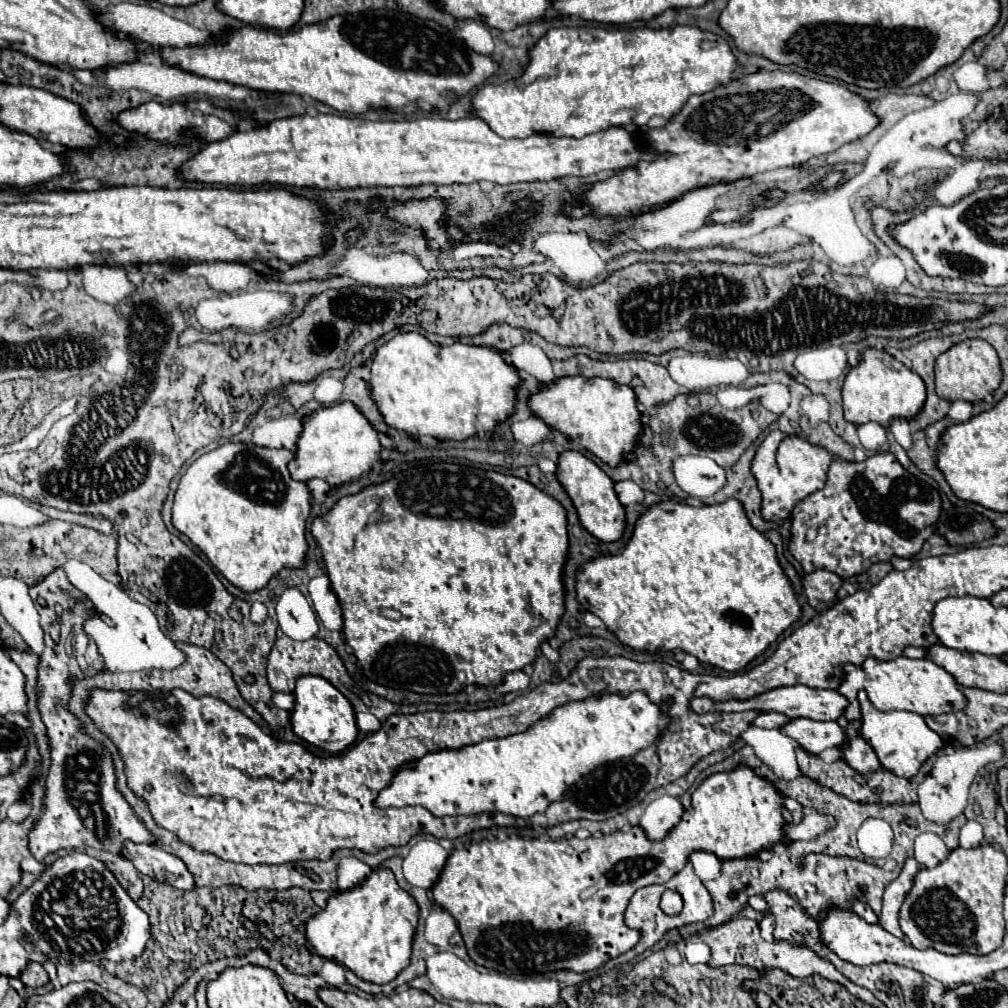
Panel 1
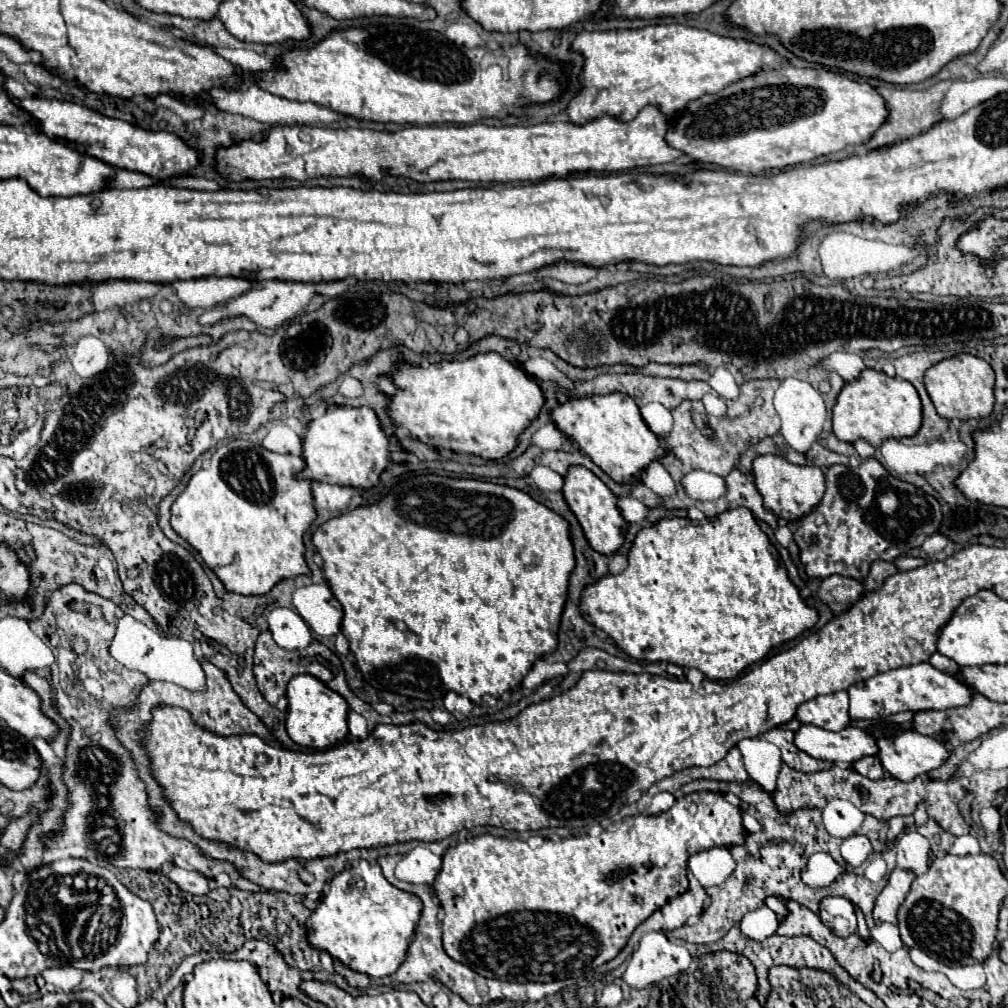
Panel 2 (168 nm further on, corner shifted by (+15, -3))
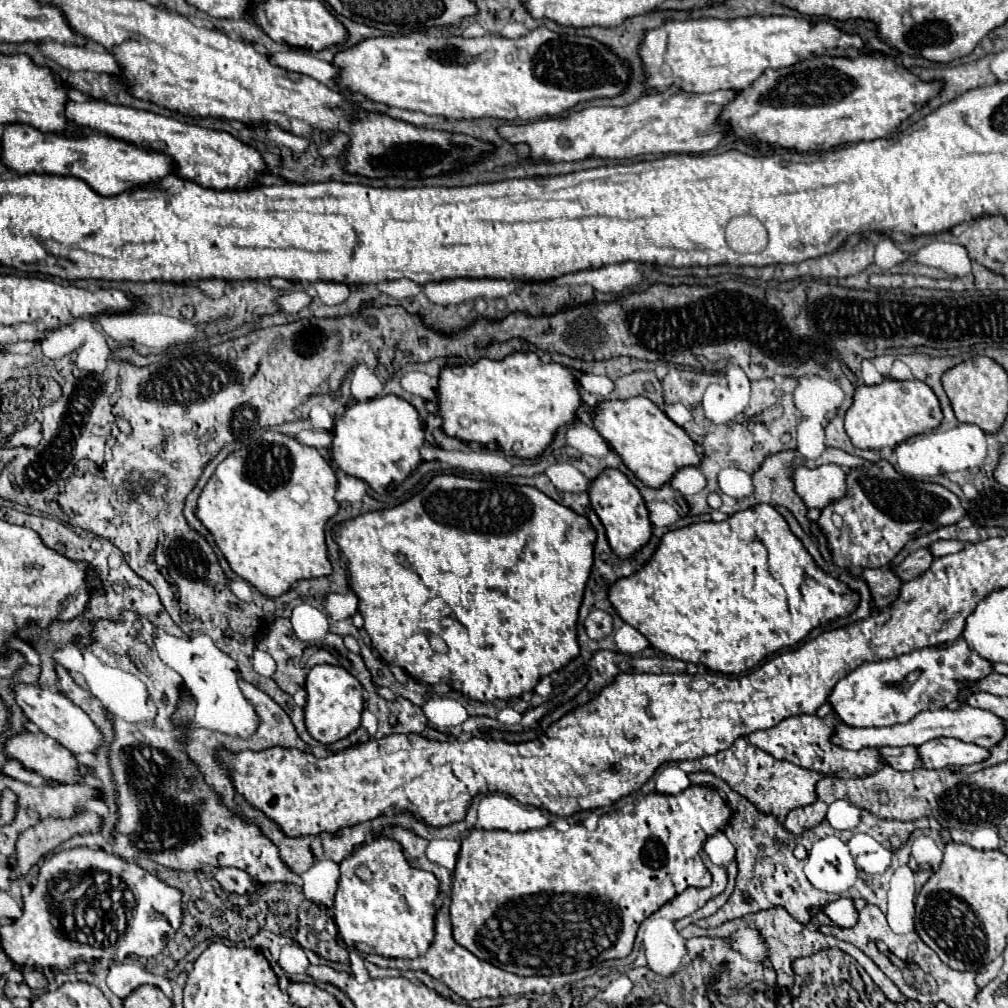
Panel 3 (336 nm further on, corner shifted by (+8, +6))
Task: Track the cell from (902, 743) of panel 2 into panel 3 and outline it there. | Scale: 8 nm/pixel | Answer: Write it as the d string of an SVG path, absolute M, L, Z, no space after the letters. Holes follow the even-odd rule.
M935 738L917 746L917 754L923 768L945 768L945 766L963 766L975 764L989 756L987 748L977 744L967 744L955 738Z

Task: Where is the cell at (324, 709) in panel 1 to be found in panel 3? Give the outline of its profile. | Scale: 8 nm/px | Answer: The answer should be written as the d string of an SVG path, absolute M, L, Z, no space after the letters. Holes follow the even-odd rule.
M331 664L311 668L305 680L305 690L307 690L307 704L303 708L305 726L315 740L319 740L321 744L331 744L359 728L363 712L363 686L345 668Z

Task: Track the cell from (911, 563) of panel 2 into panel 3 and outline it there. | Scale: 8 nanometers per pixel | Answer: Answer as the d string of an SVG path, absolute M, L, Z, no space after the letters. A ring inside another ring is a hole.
M939 540L935 544L929 546L929 552L939 558L939 556L947 556L947 554L953 554L953 552L959 552L959 548L963 548L965 544L959 542L959 540Z

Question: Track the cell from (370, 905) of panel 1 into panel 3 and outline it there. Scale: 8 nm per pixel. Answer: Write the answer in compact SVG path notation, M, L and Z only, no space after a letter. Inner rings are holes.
M373 838L371 842L363 844L357 852L347 856L341 864L341 878L339 890L335 894L335 902L331 908L333 922L337 926L339 936L349 948L355 948L363 954L379 954L385 958L417 958L427 952L433 934L435 934L435 898L439 894L439 882L431 872L417 870L405 862L401 846L389 838ZM367 864L373 872L373 882L363 884L355 876L355 866Z

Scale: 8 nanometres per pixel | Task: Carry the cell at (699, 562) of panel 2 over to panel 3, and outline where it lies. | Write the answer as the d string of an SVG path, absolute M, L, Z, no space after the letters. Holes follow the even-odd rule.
M757 504L753 508L735 512L723 522L693 522L689 526L665 532L663 538L661 538L661 544L657 546L655 554L645 564L645 568L641 572L637 572L637 574L627 576L627 578L619 578L615 584L611 584L611 588L607 590L607 598L613 604L613 608L617 610L619 618L623 622L627 622L629 626L633 626L637 632L641 632L655 650L659 650L659 652L663 652L667 656L673 656L677 660L683 660L683 662L703 664L705 668L709 668L713 672L721 672L721 674L749 672L751 668L755 668L759 662L772 657L778 650L781 651L798 645L801 640L804 640L809 635L811 628L823 626L823 624L827 624L829 620L833 620L837 616L847 616L849 612L855 610L855 606L859 602L859 596L855 592L851 592L843 582L831 578L829 574L825 574L823 570L819 570L815 566L813 558L807 554L803 544L793 536L787 522L769 504Z

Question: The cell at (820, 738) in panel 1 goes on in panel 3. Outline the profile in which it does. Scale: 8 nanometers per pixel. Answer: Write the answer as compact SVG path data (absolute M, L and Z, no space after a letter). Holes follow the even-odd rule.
M963 704L957 710L939 708L939 710L923 710L915 718L911 718L905 724L893 724L893 726L869 726L869 728L851 728L847 724L837 724L835 732L831 736L831 742L835 746L841 746L845 750L861 750L861 748L881 748L881 746L919 746L931 738L939 736L951 736L959 738L963 742L973 742L977 746L989 748L997 744L1007 730L1007 724L1003 724L995 714L983 712L979 708L971 708L969 704Z

